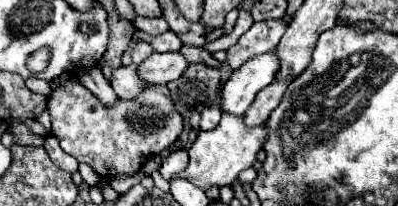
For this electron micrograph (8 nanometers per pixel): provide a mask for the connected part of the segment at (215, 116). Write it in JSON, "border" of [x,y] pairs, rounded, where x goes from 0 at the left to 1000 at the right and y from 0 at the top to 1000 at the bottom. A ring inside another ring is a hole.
{"border":[[[525,515],[505,544],[505,631],[535,631],[555,583],[555,534],[545,515]]]}

